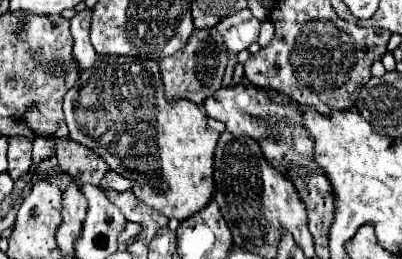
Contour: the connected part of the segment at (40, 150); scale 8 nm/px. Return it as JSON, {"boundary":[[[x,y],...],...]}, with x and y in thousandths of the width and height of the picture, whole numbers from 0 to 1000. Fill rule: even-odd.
{"boundary":[[[109,529],[85,537],[85,629],[104,622],[104,614],[114,614],[124,598],[134,598],[134,552],[139,544],[129,544],[119,529],[114,529],[114,544],[109,544]]]}

